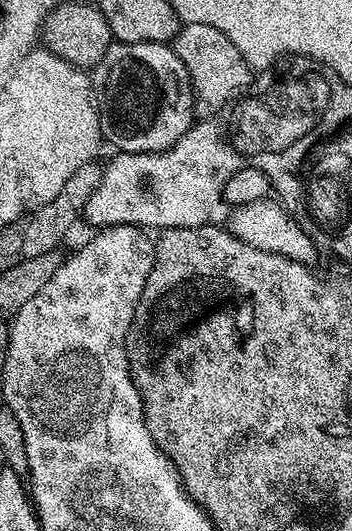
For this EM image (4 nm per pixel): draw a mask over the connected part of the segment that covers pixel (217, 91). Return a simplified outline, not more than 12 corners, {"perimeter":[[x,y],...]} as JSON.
{"perimeter":[[183,23],[169,46],[196,116],[251,85],[253,69],[213,25]]}

